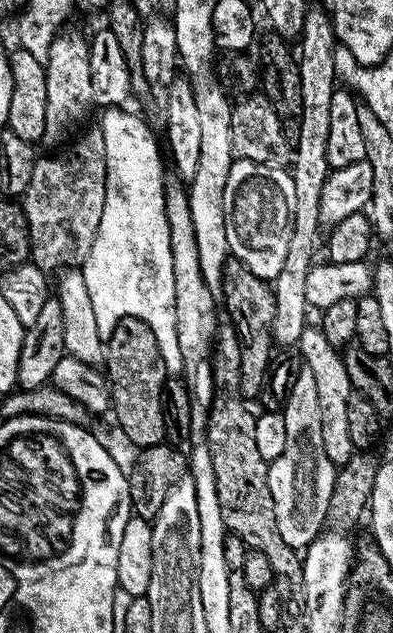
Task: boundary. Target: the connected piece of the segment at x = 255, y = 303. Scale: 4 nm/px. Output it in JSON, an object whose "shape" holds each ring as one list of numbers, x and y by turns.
{"shape":[[228,256,223,268,223,288,221,290,221,301,227,304,227,313,230,324,235,327,235,334,239,336,239,358,241,367,239,368,239,393,245,399,252,399,260,392,264,392,267,384,267,374,273,360,273,352,276,348,275,336,273,335,273,315,275,314,275,290,268,282,261,280,245,263,241,263,236,257]]}

